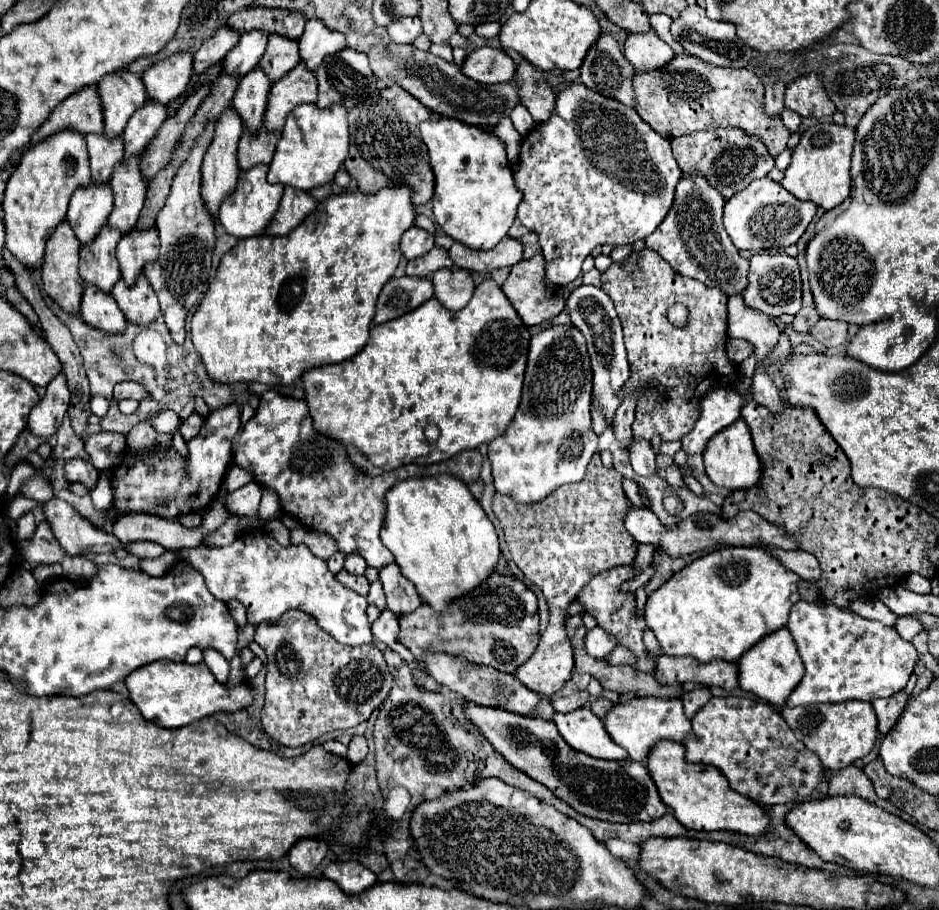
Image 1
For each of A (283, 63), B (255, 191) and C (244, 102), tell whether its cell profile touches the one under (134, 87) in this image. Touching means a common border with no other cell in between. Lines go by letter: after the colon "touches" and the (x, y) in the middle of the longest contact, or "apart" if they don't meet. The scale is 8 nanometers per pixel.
A: apart
B: apart
C: apart

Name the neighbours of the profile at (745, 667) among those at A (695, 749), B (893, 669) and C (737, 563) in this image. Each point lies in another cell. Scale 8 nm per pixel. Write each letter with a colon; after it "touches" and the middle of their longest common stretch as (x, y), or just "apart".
A: touches (767, 702)
B: touches (800, 657)
C: touches (758, 641)

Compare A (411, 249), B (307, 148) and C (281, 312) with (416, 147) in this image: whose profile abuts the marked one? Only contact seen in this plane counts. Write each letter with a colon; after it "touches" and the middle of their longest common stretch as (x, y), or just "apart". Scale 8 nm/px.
A: apart
B: touches (349, 138)
C: touches (387, 187)

